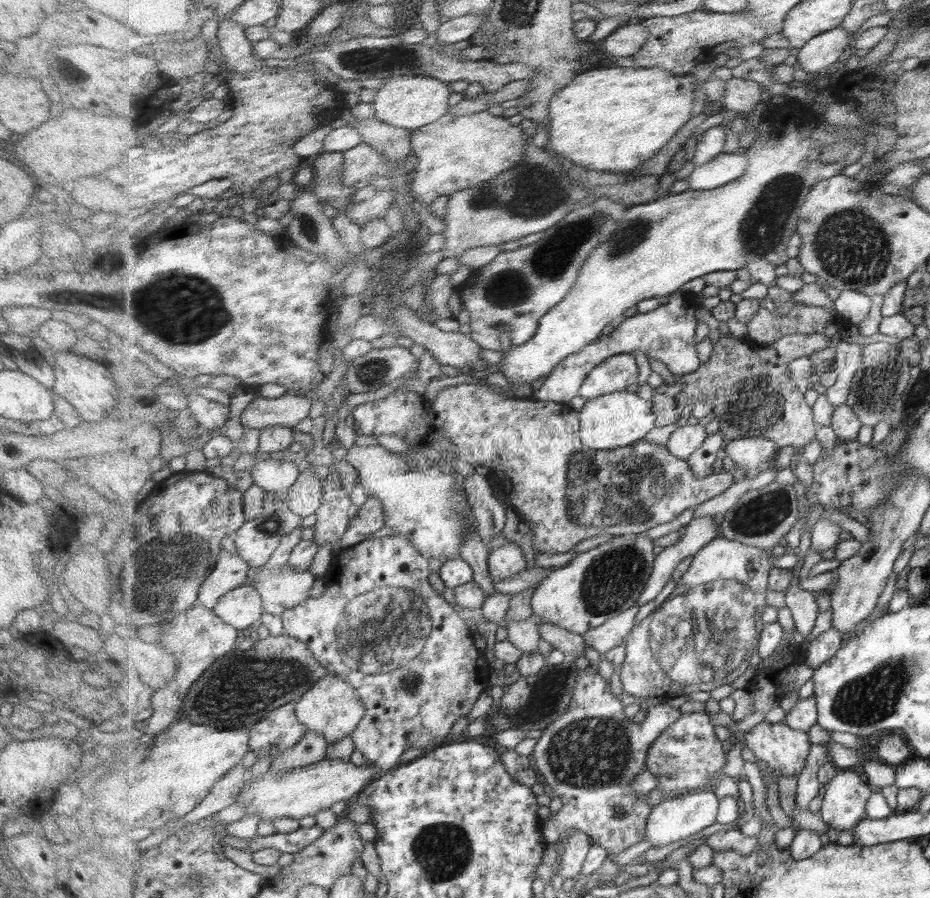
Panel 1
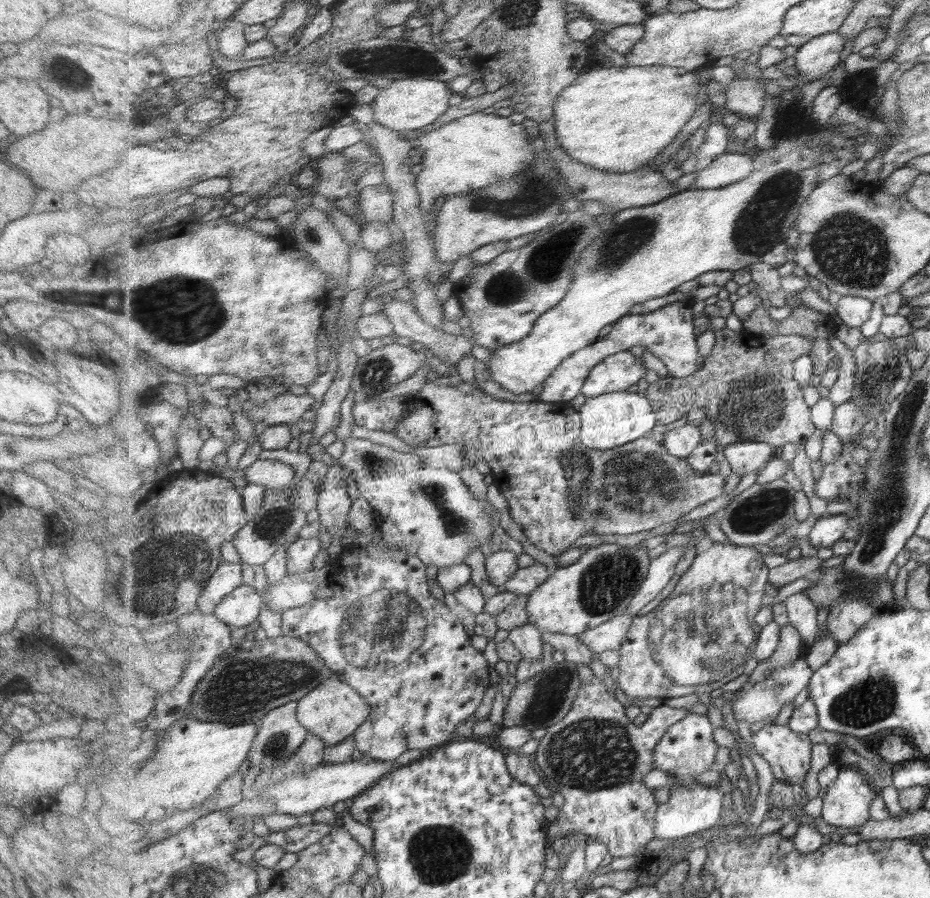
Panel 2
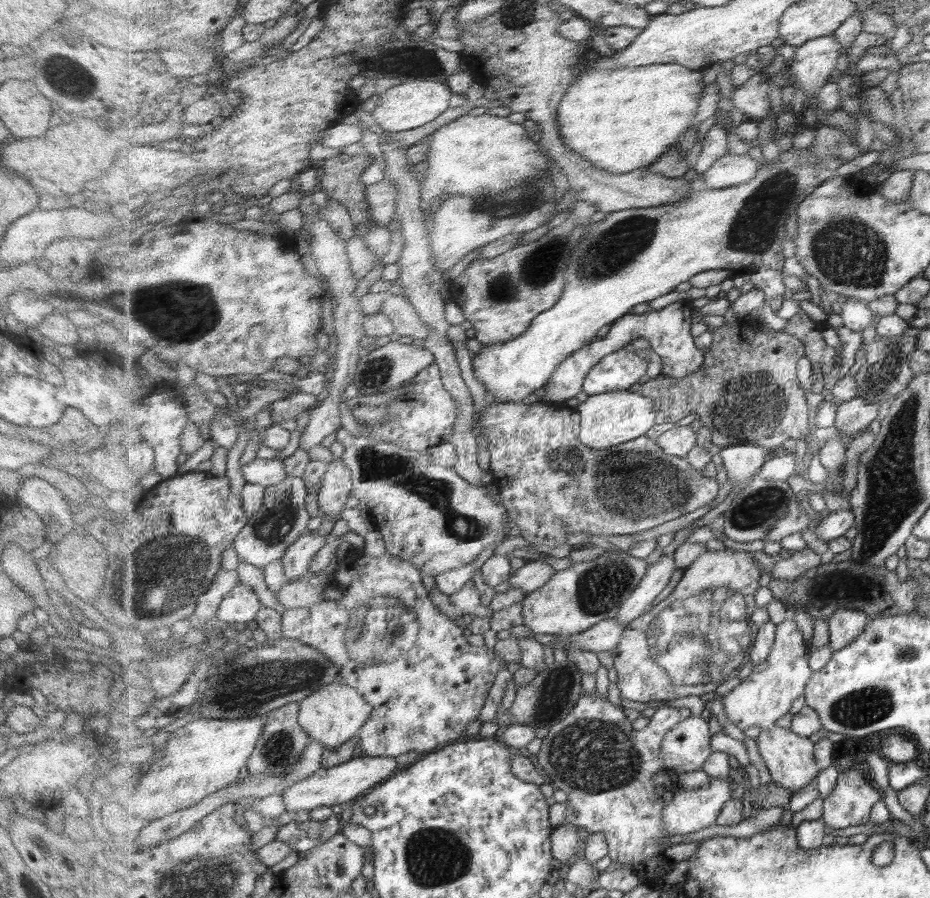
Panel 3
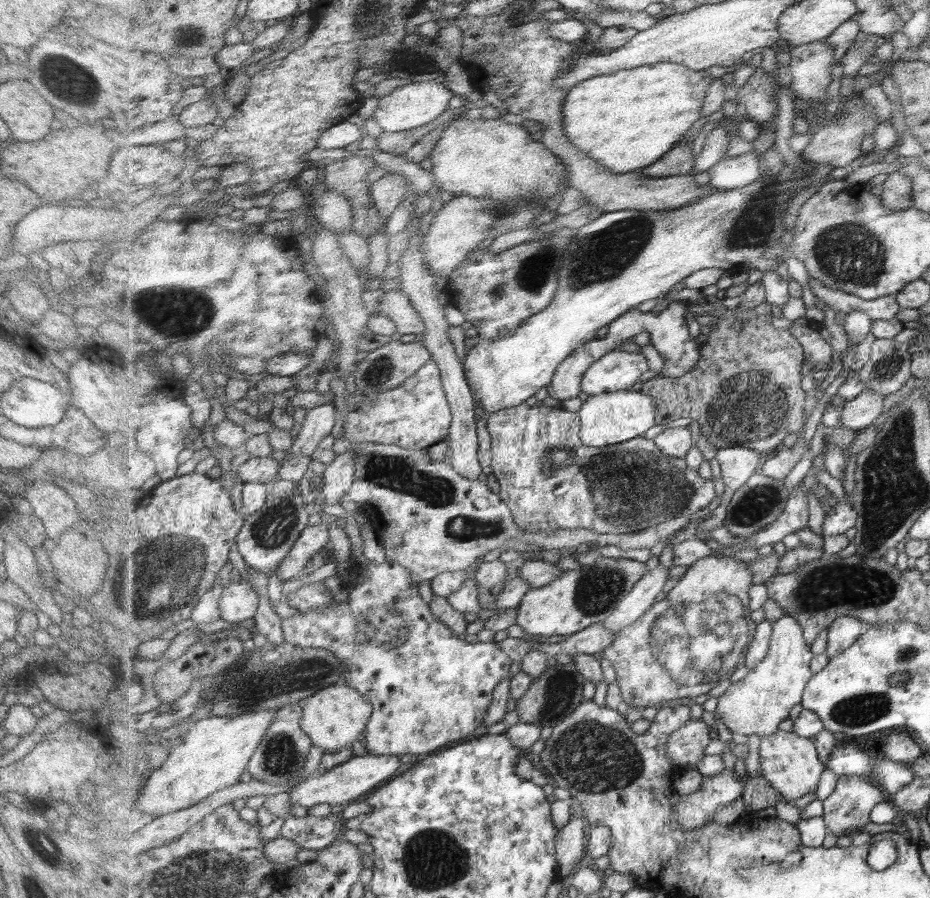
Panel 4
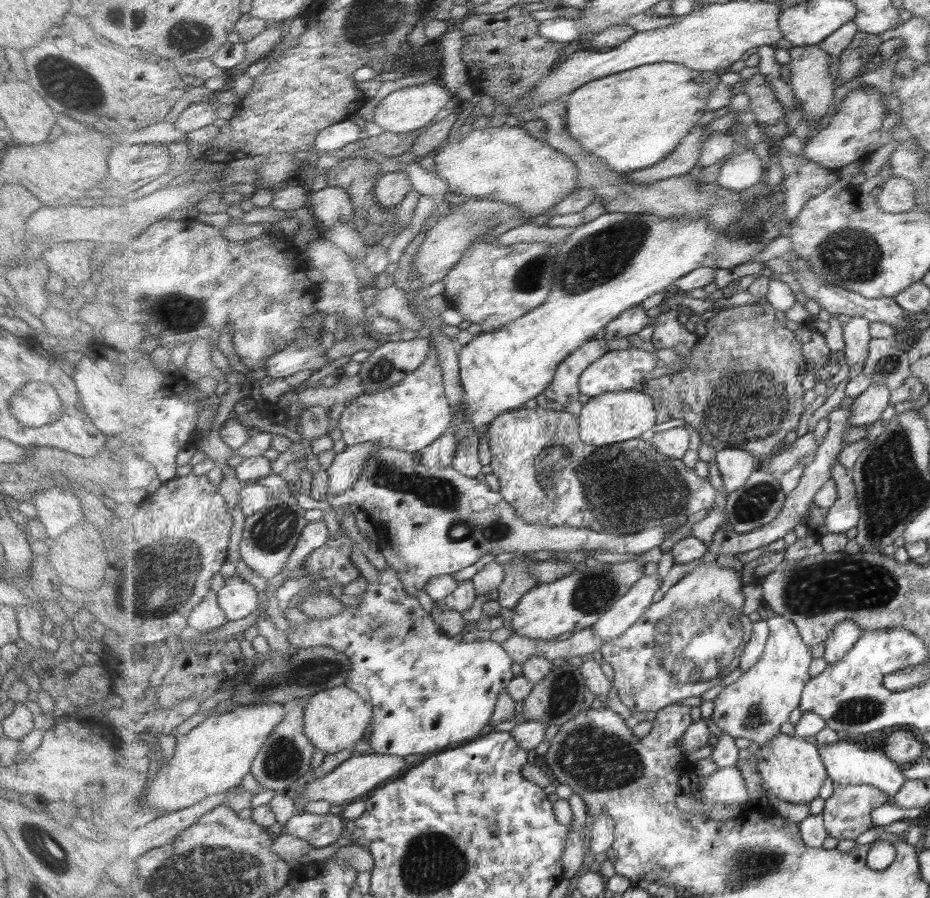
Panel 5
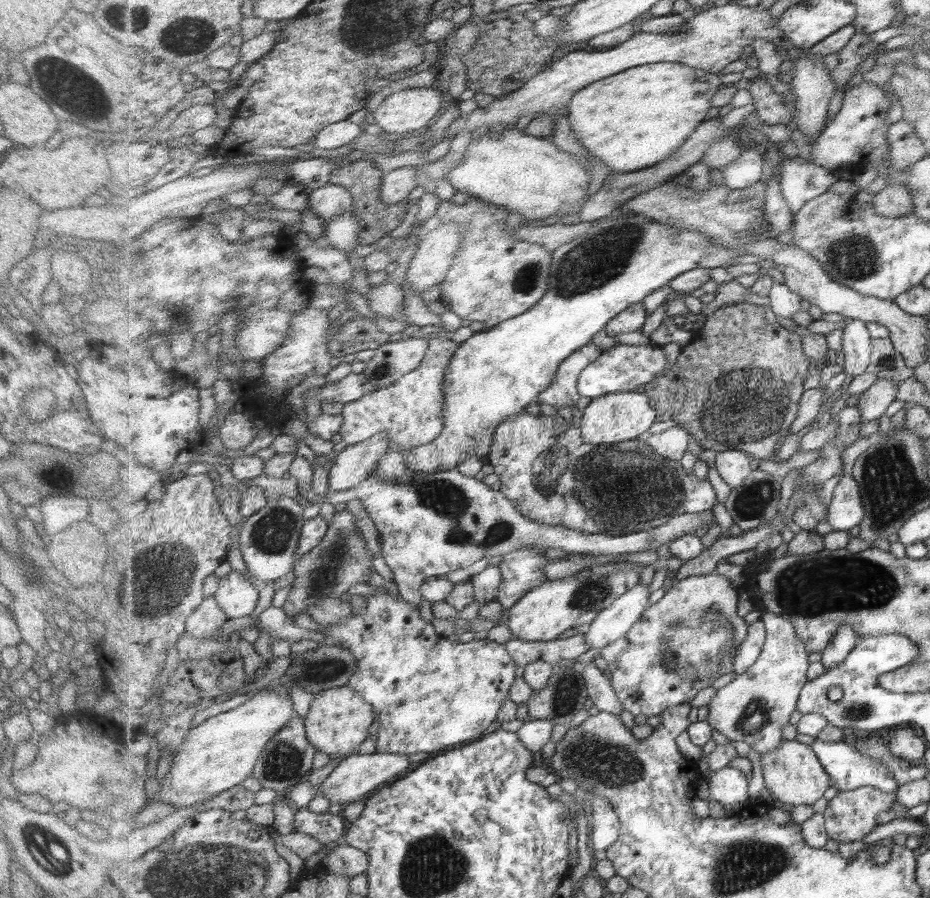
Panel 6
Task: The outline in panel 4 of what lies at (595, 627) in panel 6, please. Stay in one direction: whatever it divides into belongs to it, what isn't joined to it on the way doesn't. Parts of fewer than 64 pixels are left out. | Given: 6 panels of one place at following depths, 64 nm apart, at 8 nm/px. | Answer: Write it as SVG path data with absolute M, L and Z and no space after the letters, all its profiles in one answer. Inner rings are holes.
M659 564L654 569L651 569L639 583L636 583L633 590L619 602L617 608L615 608L615 612L613 612L609 618L603 620L605 627L607 627L609 631L619 634L623 628L637 622L643 614L657 603L657 594L661 594L661 591L665 588L665 584L667 584L667 574L669 574L671 567L672 565L669 565L669 567L665 568L665 566Z

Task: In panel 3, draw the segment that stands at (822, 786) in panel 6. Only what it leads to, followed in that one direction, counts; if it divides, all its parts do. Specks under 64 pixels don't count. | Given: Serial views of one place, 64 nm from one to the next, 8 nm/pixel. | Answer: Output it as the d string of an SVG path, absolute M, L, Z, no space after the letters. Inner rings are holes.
M771 728L760 732L756 738L760 755L767 765L771 775L771 780L781 785L781 787L789 788L793 794L799 792L801 788L805 788L807 784L811 784L813 780L817 780L819 776L820 766L816 762L816 743L811 742L807 736L800 736L787 728Z

